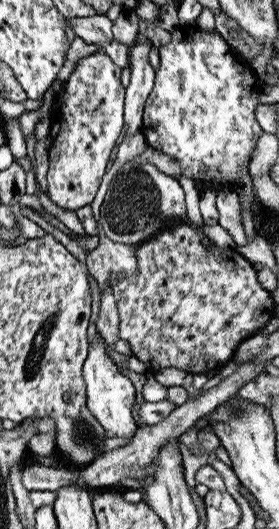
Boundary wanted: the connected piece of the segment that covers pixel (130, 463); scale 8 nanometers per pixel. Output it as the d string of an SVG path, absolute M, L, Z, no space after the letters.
M241 363L239 369L237 369L233 375L229 375L219 387L213 387L213 389L209 389L207 393L205 393L205 391L199 393L199 391L191 389L191 375L189 375L189 373L179 371L179 369L161 369L159 373L153 373L155 381L159 381L159 383L165 385L165 387L173 387L173 385L185 387L187 393L189 393L187 401L185 401L181 407L177 407L175 411L171 411L171 415L169 415L167 419L163 419L159 425L153 425L153 427L141 425L139 431L137 431L137 435L135 435L125 447L117 447L117 449L113 449L113 451L105 451L105 455L93 459L91 463L87 463L87 467L85 467L83 471L77 471L77 473L69 473L65 467L43 465L43 463L37 463L37 461L31 461L31 459L29 459L29 461L23 465L21 483L23 483L23 487L25 487L27 491L57 491L57 489L63 487L63 485L79 483L77 479L83 479L85 487L95 487L95 489L99 489L99 487L113 487L113 485L121 483L125 477L133 477L133 479L137 479L137 481L143 481L143 473L141 473L141 471L143 471L145 467L149 467L149 465L157 459L161 447L163 447L165 443L169 443L169 439L177 439L177 437L179 437L181 433L185 433L187 429L197 429L197 427L205 421L205 417L207 417L215 407L219 407L219 405L223 405L227 399L231 399L231 395L235 395L249 379L253 379L253 377L259 375L261 371L263 371L263 367L257 365L257 363Z

